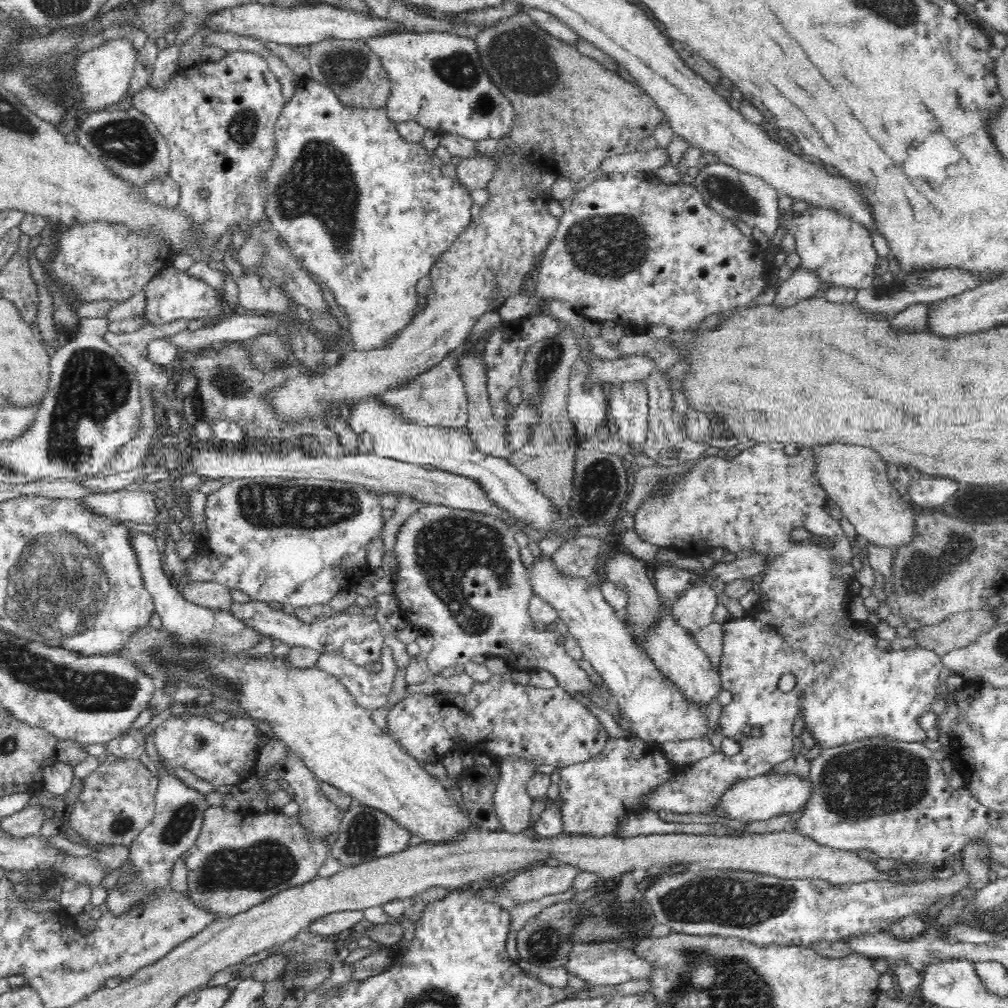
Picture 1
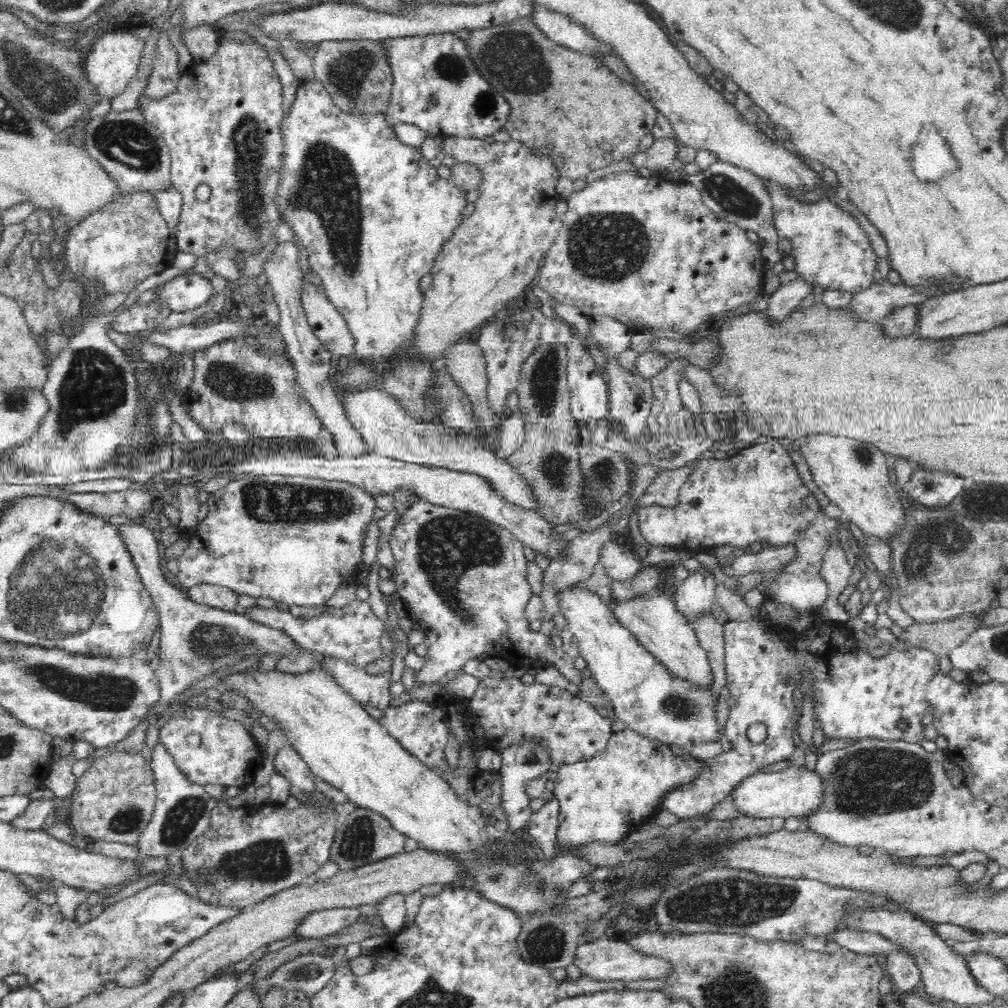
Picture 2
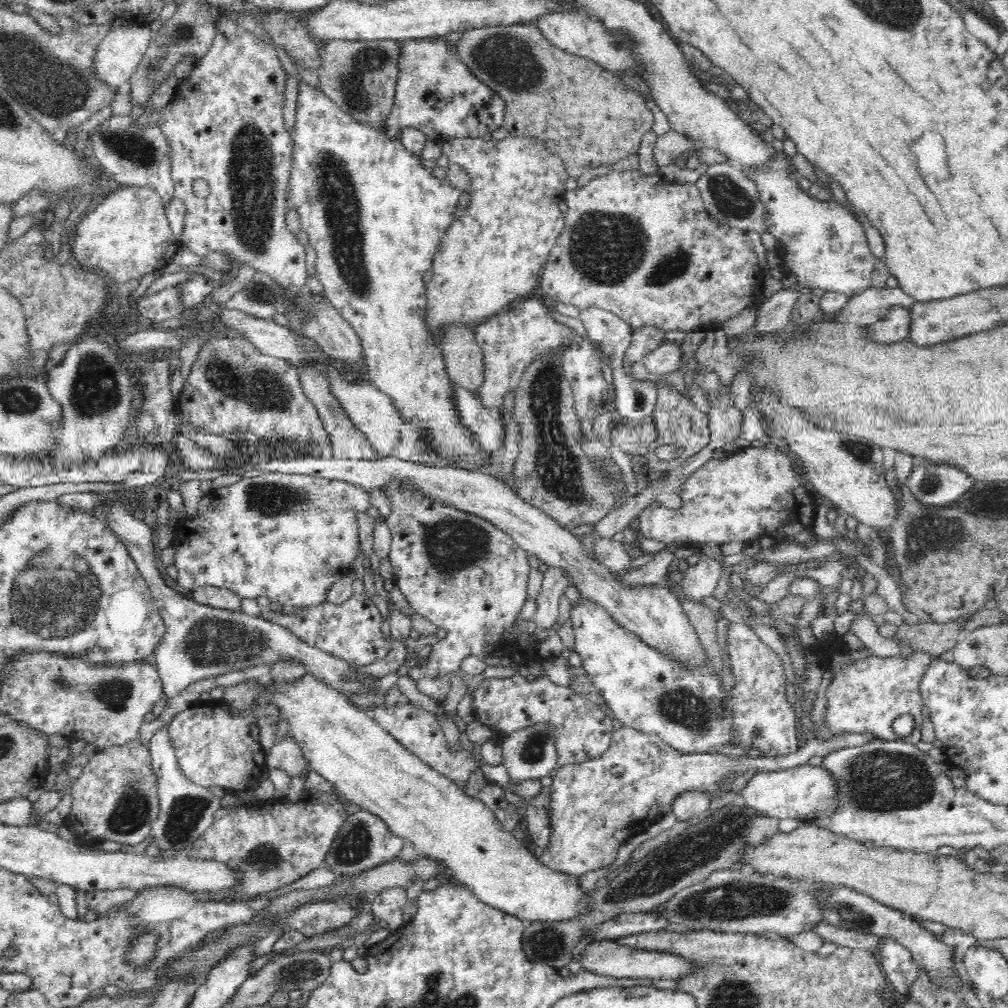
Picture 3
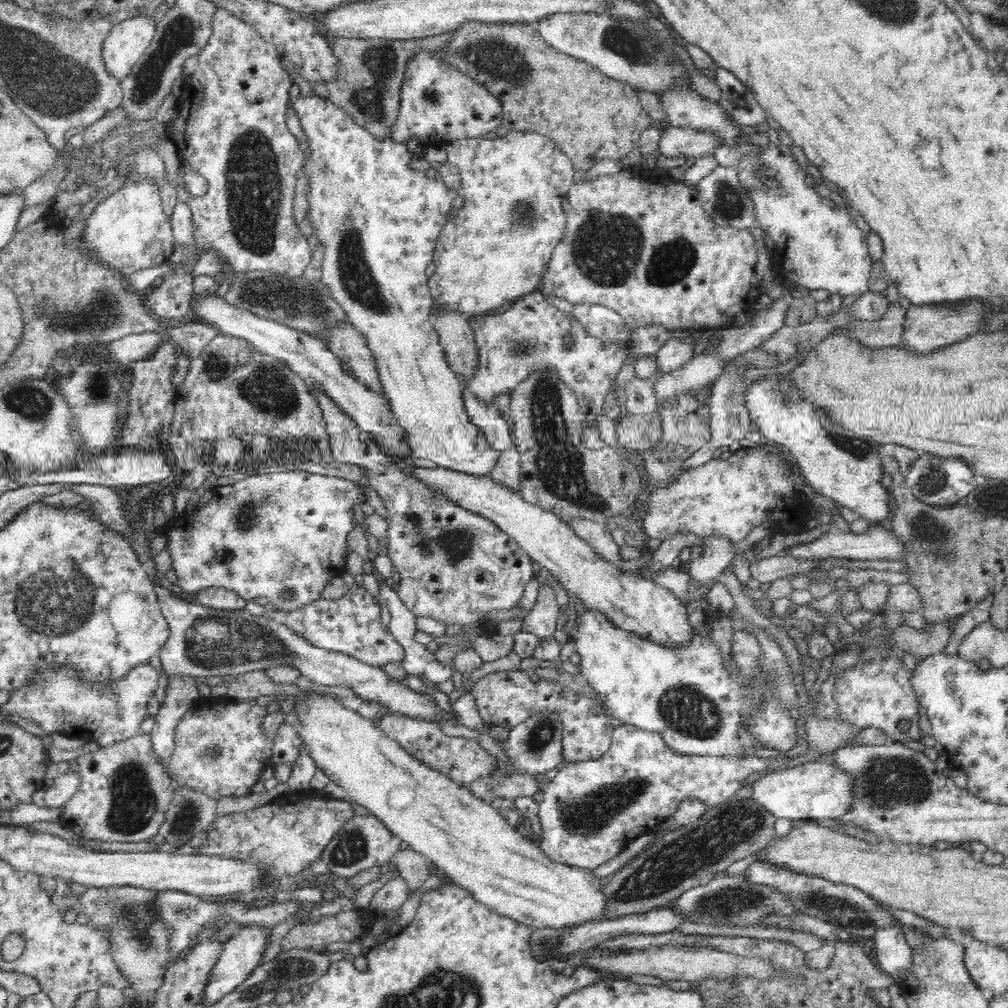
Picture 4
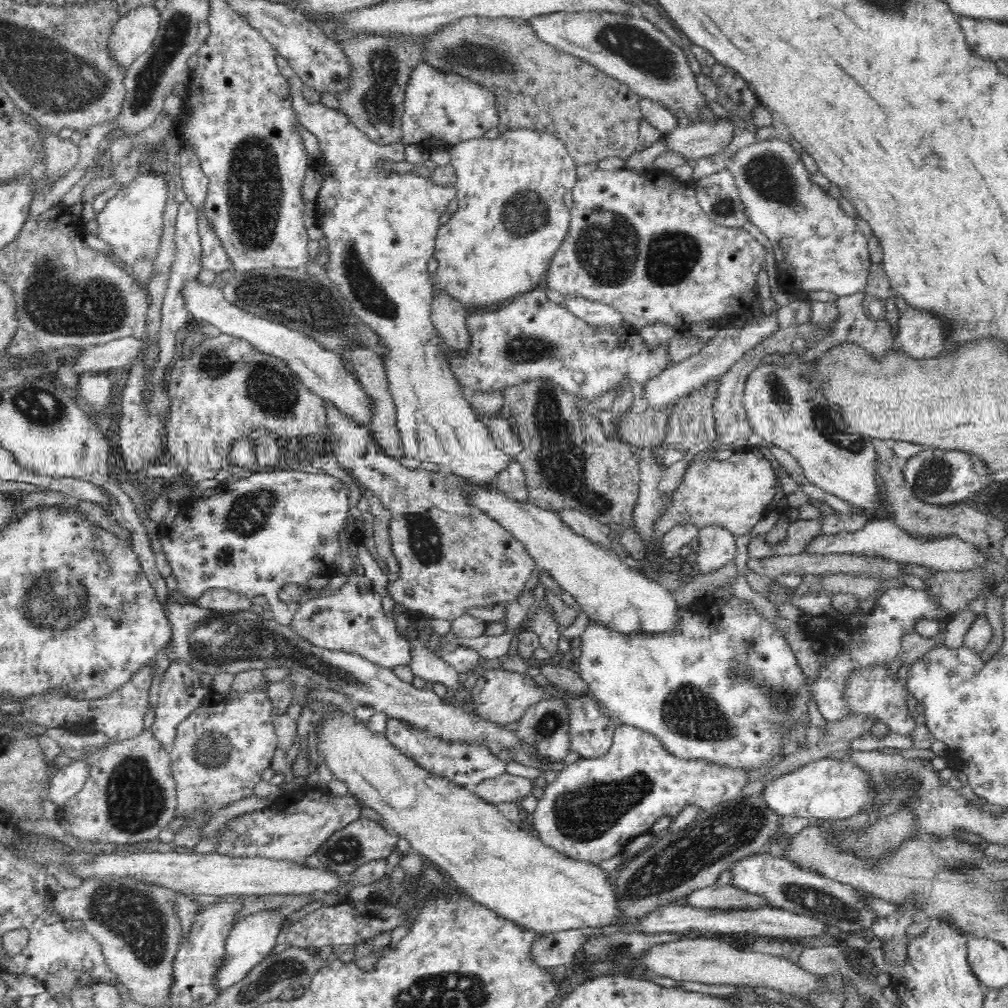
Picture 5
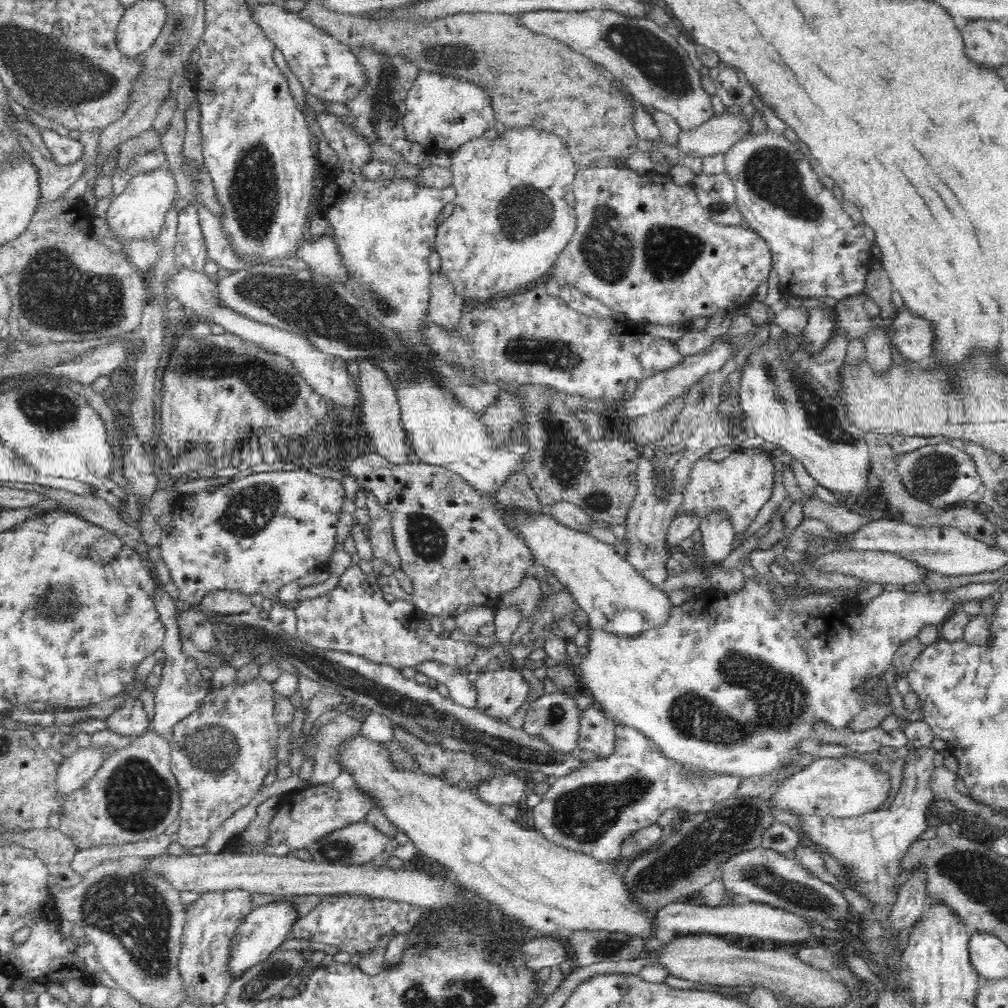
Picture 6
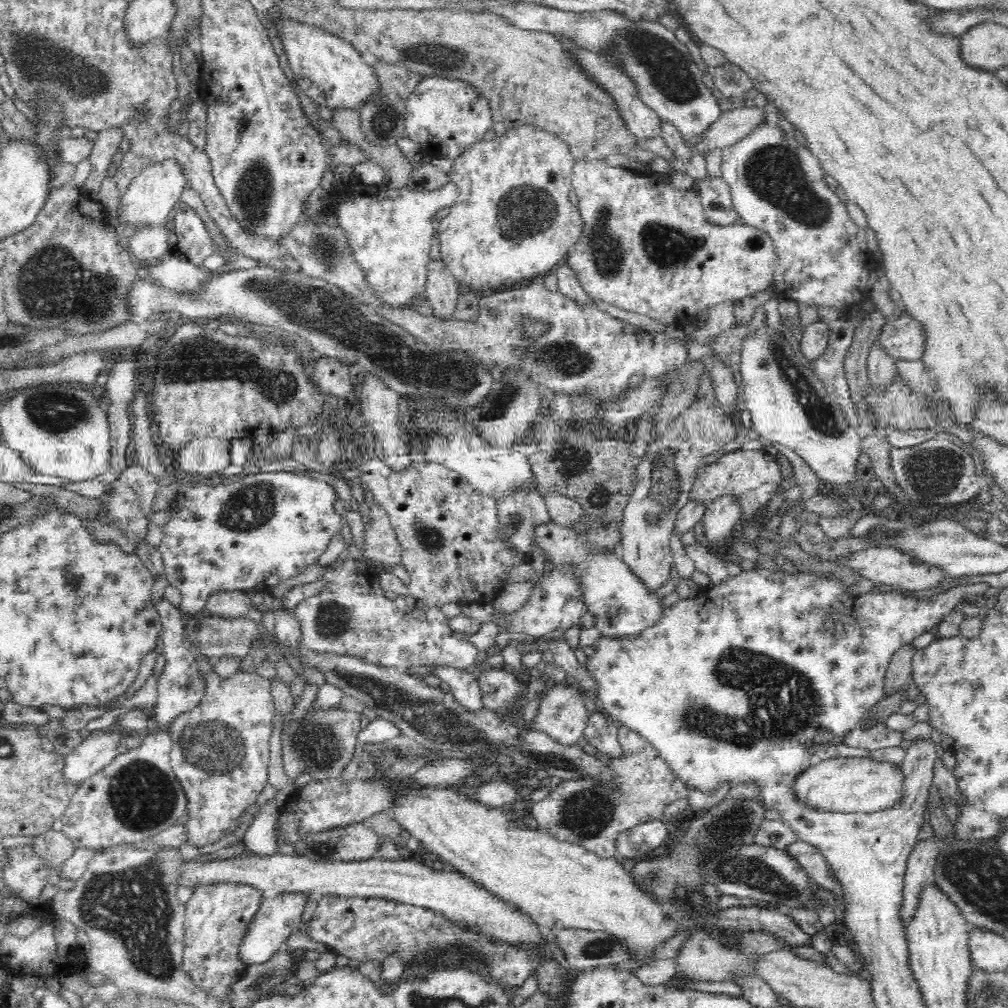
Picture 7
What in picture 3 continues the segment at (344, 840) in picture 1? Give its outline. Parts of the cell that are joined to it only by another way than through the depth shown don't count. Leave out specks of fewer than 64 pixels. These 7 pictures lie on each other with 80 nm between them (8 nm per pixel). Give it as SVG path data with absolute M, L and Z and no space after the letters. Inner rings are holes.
M366 810L352 814L325 854L325 864L337 877L356 877L360 872L392 861L402 850L405 839L392 833L386 823Z

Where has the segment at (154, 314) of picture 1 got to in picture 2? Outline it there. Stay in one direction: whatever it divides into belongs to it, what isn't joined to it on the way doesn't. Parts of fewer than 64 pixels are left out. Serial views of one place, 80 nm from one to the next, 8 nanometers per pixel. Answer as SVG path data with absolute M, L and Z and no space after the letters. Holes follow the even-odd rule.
M200 274L178 276L156 290L156 299L165 302L173 312L196 310L212 298L214 288L211 281Z

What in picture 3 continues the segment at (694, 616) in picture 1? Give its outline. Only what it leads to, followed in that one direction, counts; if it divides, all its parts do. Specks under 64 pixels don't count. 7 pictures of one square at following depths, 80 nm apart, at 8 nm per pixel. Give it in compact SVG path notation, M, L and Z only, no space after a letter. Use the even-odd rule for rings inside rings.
M717 546L708 549L697 564L686 568L681 583L682 592L692 604L700 603L700 600L710 601L716 585L723 571L724 556L718 552Z

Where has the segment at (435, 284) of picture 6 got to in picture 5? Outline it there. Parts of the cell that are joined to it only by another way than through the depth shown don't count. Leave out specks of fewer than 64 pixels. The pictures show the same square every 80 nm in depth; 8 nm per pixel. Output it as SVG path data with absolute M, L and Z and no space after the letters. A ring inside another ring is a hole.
M433 292L431 306L431 321L435 330L453 350L468 350L470 335L466 329L465 320L470 311L458 298L453 298L448 292Z

